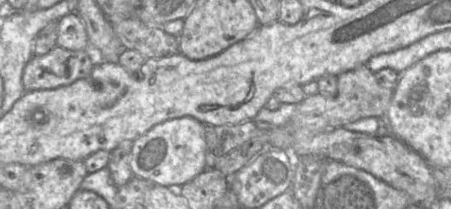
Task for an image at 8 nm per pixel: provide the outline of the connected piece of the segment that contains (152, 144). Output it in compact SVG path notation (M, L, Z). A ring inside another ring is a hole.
M190 116L154 125L132 141L129 164L133 176L173 189L192 180L207 168L204 127L203 123Z

